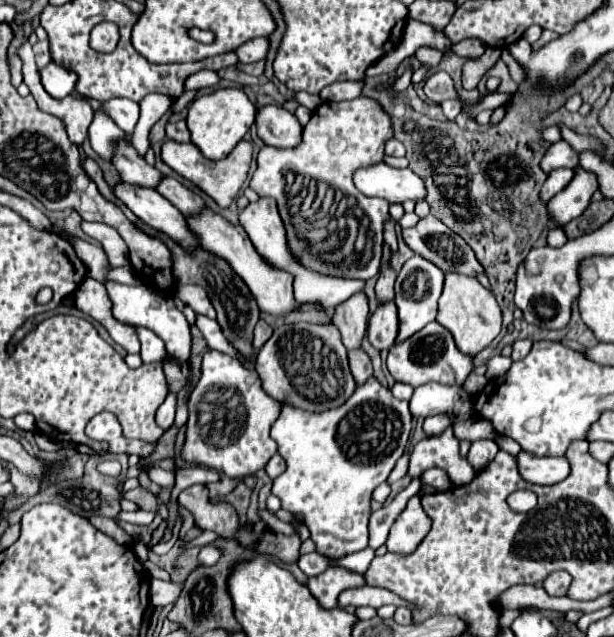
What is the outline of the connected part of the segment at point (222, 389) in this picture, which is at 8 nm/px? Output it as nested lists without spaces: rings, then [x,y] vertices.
[[[209,350],[203,356],[201,378],[187,406],[189,420],[181,446],[181,460],[203,464],[229,478],[243,478],[265,468],[269,458],[277,452],[277,444],[269,436],[269,430],[281,414],[281,404],[263,392],[259,374],[247,370],[233,356],[217,350]]]

